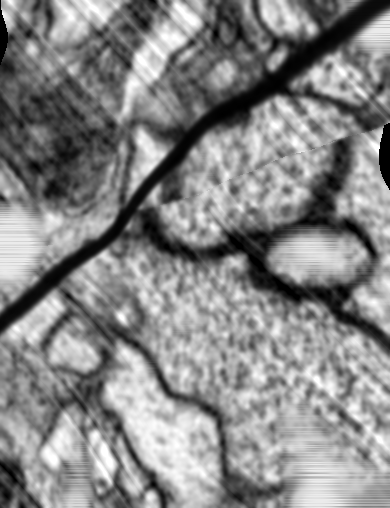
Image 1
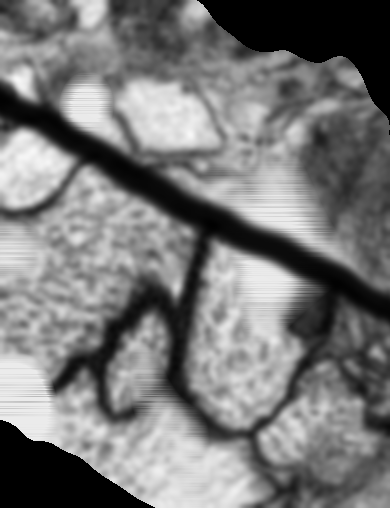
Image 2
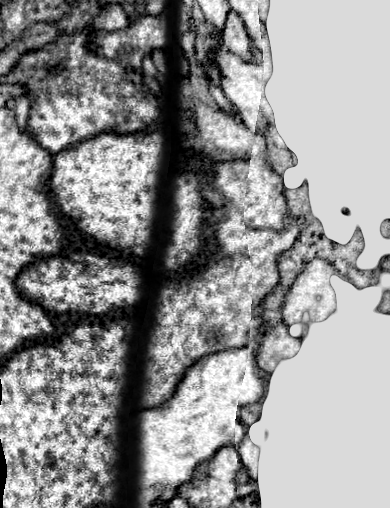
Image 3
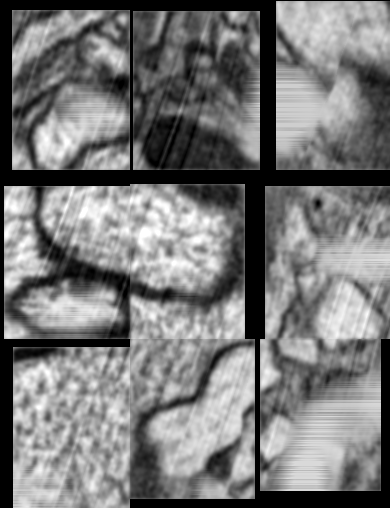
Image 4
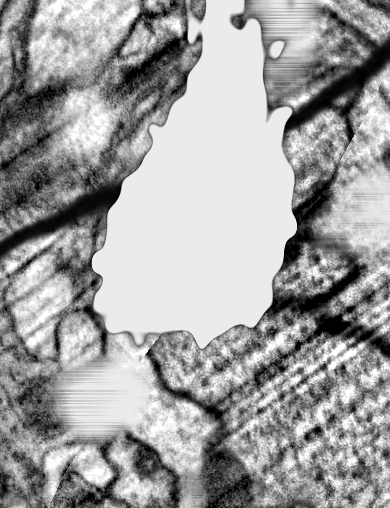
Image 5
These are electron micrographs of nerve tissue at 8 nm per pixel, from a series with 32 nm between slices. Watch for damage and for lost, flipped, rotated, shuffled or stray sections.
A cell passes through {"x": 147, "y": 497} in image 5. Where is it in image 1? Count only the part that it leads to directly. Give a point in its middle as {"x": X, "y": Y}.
{"x": 132, "y": 479}

